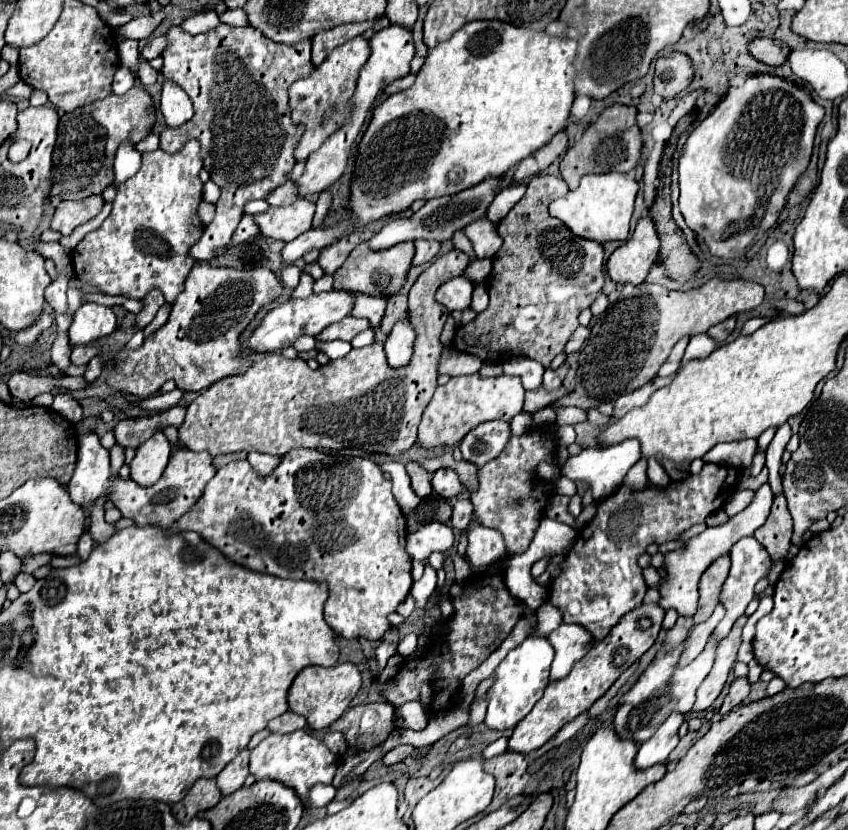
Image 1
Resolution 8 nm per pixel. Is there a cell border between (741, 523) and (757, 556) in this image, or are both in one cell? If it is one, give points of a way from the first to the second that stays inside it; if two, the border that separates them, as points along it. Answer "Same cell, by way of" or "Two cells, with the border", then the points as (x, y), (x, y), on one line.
Two cells, with the border (728, 555), (730, 553), (730, 550), (733, 548), (733, 545), (735, 545), (735, 543), (739, 539), (748, 536), (754, 536)

